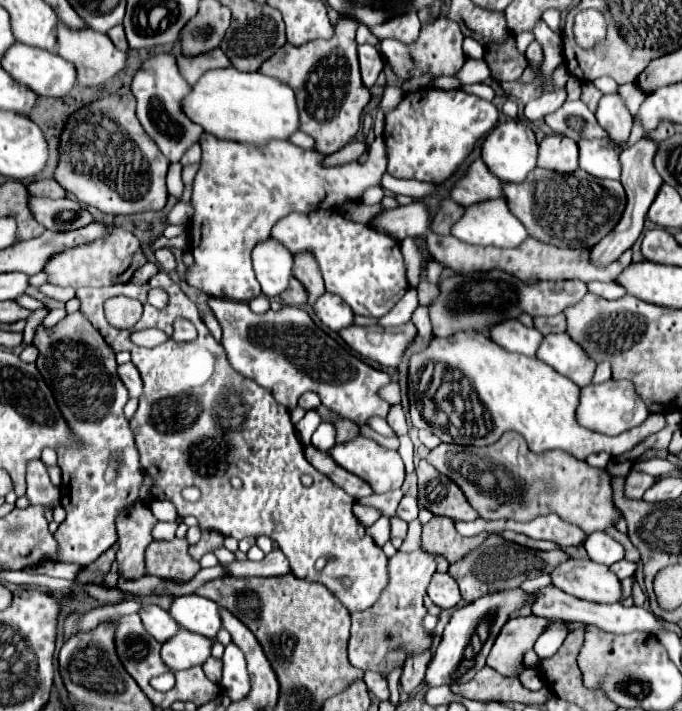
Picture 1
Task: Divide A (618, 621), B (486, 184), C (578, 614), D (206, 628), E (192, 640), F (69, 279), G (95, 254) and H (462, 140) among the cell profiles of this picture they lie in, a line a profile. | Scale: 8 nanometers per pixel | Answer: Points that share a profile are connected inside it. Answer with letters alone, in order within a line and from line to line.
A C
B
D
E
F G
H

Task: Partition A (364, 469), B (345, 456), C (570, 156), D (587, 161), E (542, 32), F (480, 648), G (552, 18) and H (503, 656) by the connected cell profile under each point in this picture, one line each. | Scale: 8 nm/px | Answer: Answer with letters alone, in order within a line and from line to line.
A B
C
D
E
F
G
H

